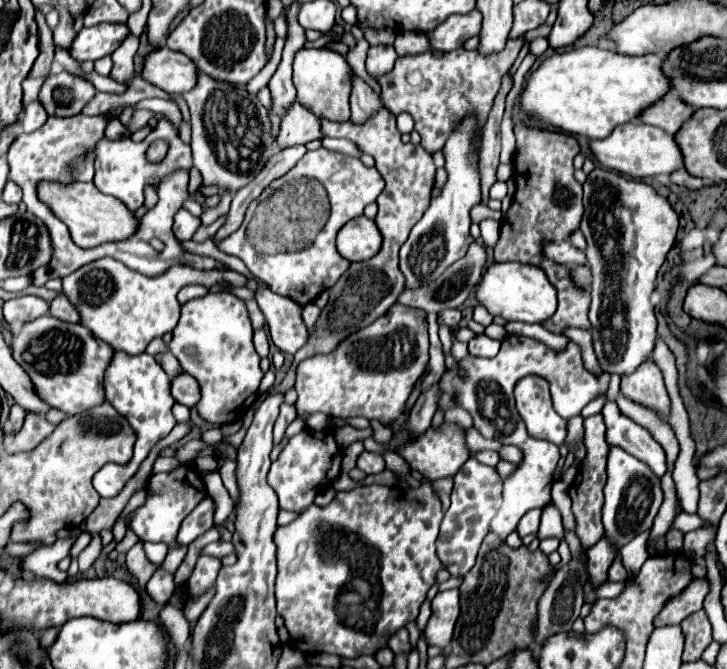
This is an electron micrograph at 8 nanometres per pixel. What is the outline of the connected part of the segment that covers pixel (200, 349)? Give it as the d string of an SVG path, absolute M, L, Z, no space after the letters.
M206 294L182 306L182 316L172 332L170 352L180 360L182 368L200 384L202 398L198 414L220 426L234 422L258 398L258 386L264 372L260 370L260 356L252 344L252 326L244 302L232 294Z

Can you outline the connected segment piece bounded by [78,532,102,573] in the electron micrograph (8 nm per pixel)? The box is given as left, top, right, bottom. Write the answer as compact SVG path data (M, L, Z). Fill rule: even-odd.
M96 532L96 534L92 534L90 544L78 554L79 572L86 572L96 562L100 552L102 552L102 540L100 540L100 534Z

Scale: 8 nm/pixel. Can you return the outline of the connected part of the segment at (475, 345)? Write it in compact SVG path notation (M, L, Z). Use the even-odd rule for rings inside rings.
M478 334L474 340L468 342L468 352L472 356L482 356L482 358L494 358L500 350L500 342L492 340L484 334Z

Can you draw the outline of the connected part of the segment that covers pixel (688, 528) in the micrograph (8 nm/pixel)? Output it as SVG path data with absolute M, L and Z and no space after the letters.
M682 512L676 520L674 520L674 526L682 532L692 532L692 530L698 530L698 528L704 528L706 526L706 520L702 520L700 516L696 514L688 514L688 512Z

